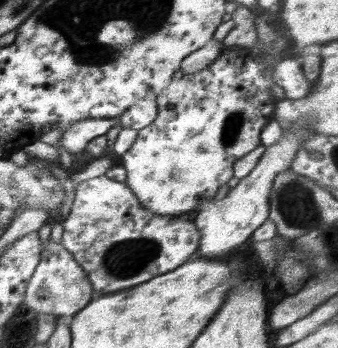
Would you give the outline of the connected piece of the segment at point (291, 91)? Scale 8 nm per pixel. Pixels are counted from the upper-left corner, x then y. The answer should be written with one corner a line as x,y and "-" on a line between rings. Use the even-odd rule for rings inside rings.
288,54
275,65
271,78
283,89
285,97
290,100
301,100
311,90
311,82
303,74
299,57
293,57
293,55

